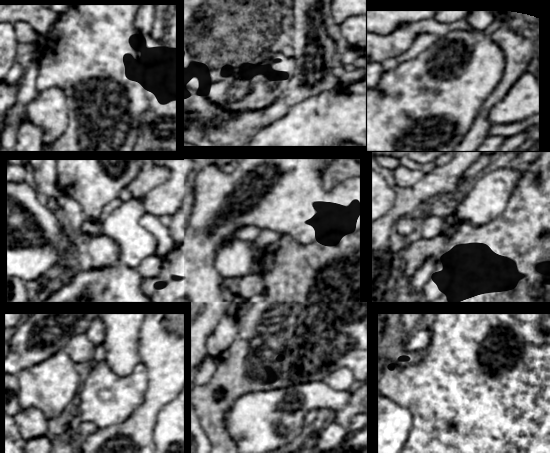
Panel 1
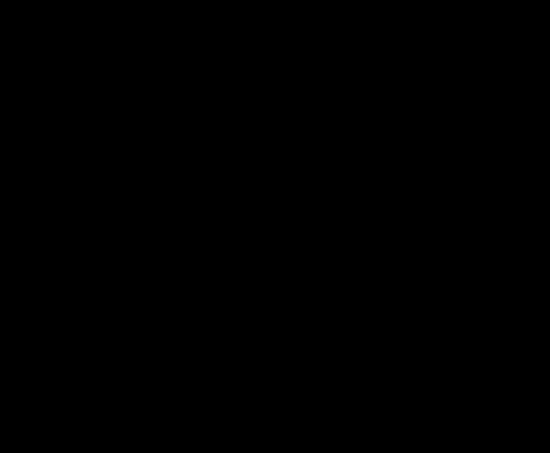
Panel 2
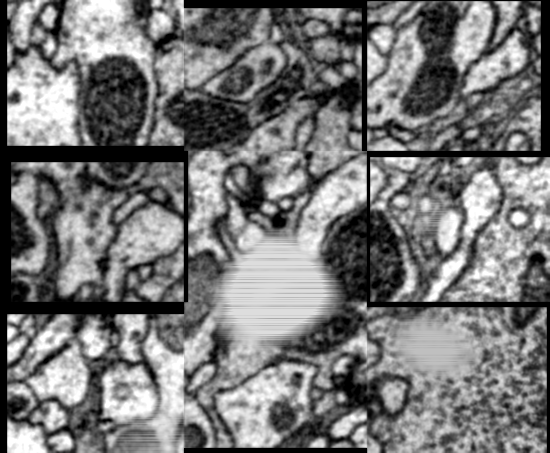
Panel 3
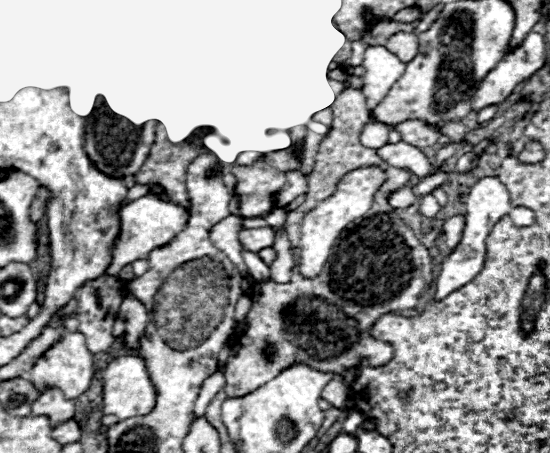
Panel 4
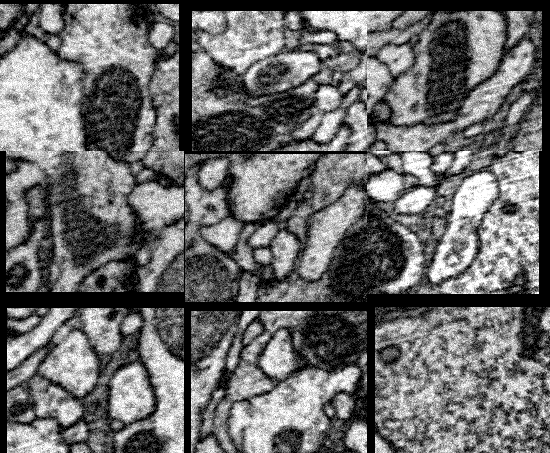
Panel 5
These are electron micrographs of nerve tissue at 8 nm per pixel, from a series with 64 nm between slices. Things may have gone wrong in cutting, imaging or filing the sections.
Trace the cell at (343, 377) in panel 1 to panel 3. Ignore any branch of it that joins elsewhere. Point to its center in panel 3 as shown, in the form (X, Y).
(345, 364)

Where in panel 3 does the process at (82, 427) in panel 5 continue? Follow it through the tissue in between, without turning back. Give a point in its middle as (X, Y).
(63, 442)

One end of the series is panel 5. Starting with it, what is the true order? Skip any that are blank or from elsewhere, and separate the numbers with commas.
5, 4, 3, 1

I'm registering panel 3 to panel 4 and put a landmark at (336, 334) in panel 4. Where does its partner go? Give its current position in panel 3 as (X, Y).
(327, 323)

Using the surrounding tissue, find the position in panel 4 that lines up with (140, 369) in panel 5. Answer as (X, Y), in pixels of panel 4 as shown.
(134, 363)

